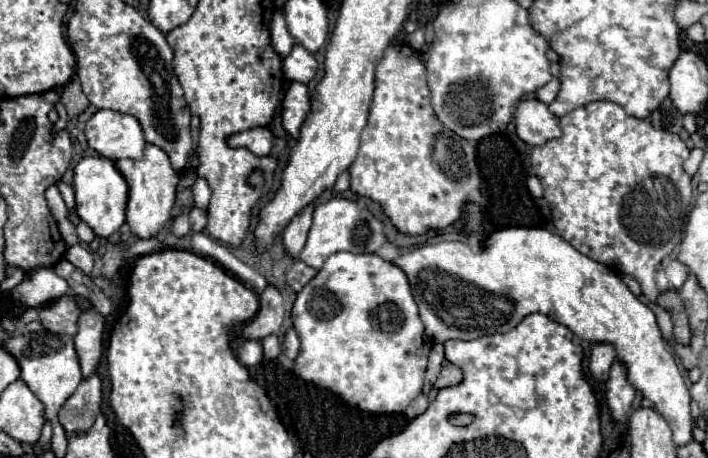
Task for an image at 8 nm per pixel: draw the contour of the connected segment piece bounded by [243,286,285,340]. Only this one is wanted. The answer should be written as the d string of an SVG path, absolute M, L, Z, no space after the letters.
M269 286L265 292L261 292L261 308L257 316L245 324L245 338L251 340L263 340L269 334L277 334L281 330L285 318L285 302L281 294Z

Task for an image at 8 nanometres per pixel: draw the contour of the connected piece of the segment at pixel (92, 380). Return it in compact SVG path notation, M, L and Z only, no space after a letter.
M91 374L85 378L73 396L59 410L59 422L65 432L83 432L89 430L99 414L101 406L101 378Z

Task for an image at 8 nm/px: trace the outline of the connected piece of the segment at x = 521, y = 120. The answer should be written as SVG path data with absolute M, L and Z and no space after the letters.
M523 98L515 110L517 136L529 146L543 146L545 142L559 138L563 132L559 120L547 110L547 104L537 98Z

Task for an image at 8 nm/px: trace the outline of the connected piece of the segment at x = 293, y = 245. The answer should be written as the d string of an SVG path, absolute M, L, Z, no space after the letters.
M325 190L315 202L307 204L285 228L283 232L283 244L287 248L287 252L291 256L299 256L299 252L303 250L303 244L307 240L307 234L309 234L309 228L311 228L311 220L313 220L313 212L319 204L325 204L327 200L333 198L333 192L331 190Z

